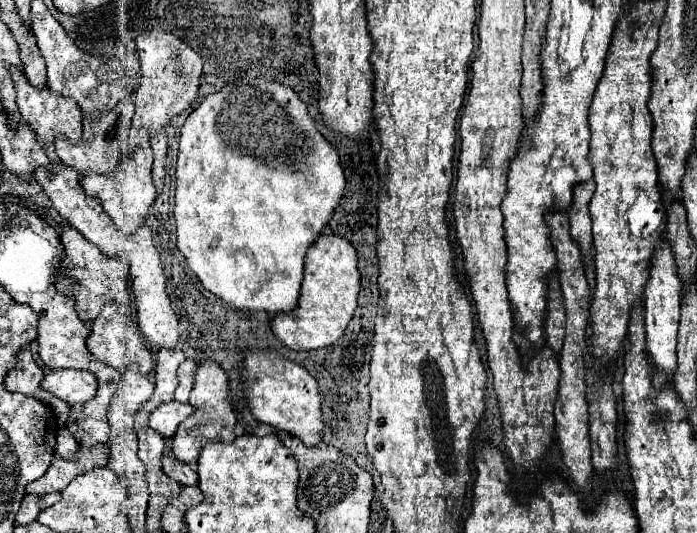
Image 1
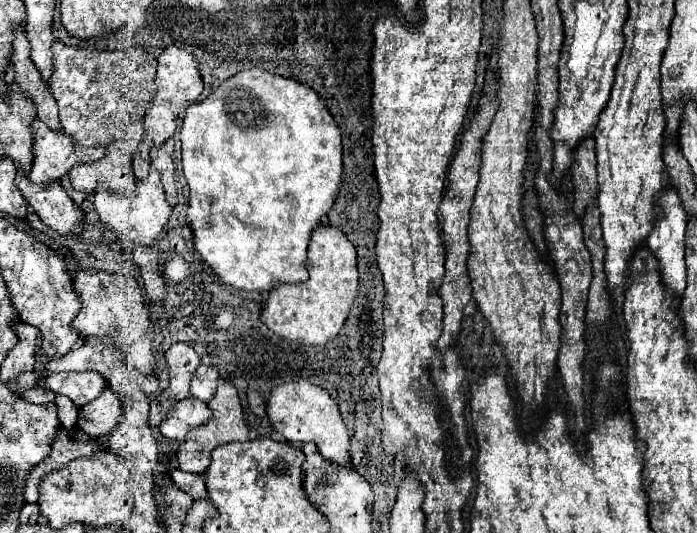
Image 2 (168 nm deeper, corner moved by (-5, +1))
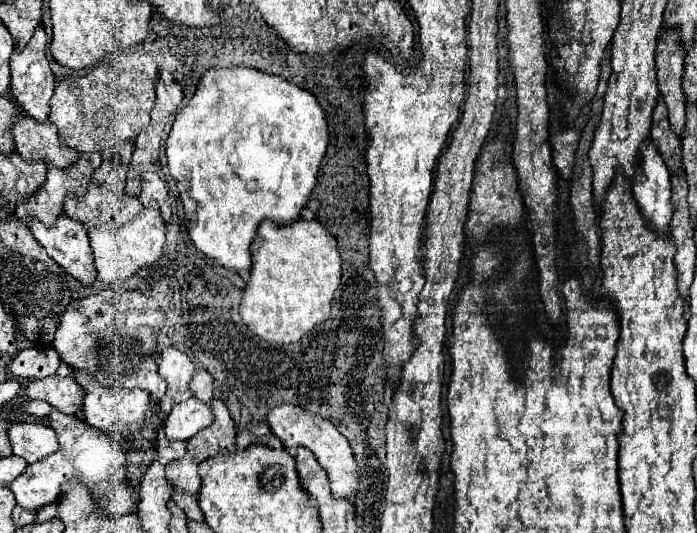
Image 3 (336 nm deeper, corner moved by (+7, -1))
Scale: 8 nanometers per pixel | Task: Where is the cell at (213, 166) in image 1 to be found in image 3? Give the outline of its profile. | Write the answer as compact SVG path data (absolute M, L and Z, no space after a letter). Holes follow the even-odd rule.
M230 66L230 68L212 68L208 72L202 74L198 88L192 96L192 100L178 112L170 136L166 140L166 158L168 158L168 170L172 174L172 178L176 180L176 186L180 190L180 198L184 204L184 212L186 212L186 226L188 226L188 234L190 240L194 242L194 246L206 254L208 258L212 258L218 266L224 266L226 270L234 272L234 274L248 274L252 268L252 242L256 238L258 226L264 220L272 220L278 226L288 226L294 224L300 218L300 212L304 210L304 206L308 204L312 190L316 186L316 174L320 168L320 162L326 154L326 146L328 146L328 128L326 128L326 118L324 118L324 110L320 108L320 104L316 102L316 98L294 86L292 82L286 82L284 78L276 78L258 70L252 70L248 66Z

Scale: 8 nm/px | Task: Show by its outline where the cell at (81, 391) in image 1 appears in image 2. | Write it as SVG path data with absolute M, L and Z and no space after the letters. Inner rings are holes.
M60 372L50 374L44 380L44 386L54 394L68 396L76 406L82 408L104 392L106 380L98 372Z

